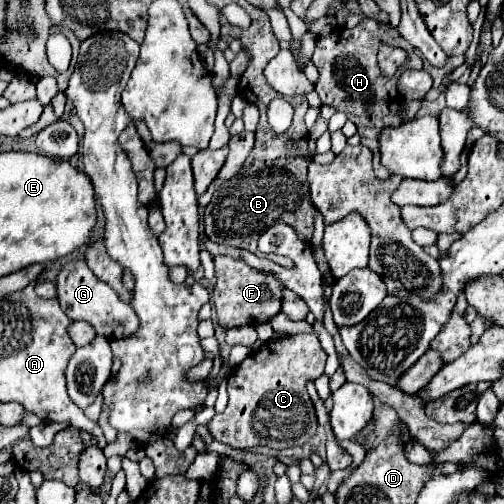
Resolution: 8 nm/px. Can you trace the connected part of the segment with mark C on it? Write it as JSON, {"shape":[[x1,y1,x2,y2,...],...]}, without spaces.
{"shape":[[293,334,283,340,269,340,259,350,249,354,229,376,227,392,229,404,223,414,215,414,215,418,207,424,211,434,231,444,233,448,253,448,253,446,269,446,273,450,285,450,293,446,305,446,317,434,317,414,313,402,305,390,309,380,315,380,323,374,327,354,321,348,321,342,315,334]]}

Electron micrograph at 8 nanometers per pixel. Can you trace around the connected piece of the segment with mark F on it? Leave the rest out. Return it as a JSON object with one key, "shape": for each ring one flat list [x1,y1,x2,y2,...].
{"shape":[[213,256,213,260,215,260,217,282,211,290,211,298,221,326,233,328,245,324,261,324,261,322,269,322,275,314,281,312,281,294,285,286,275,274,251,268,243,258]]}

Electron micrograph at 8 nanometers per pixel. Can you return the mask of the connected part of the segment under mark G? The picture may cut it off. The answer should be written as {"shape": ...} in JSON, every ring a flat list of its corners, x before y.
{"shape":[[85,260,69,262,57,276,57,300,61,302,63,312,75,322,83,320,89,322,97,334,113,340,113,338,129,338,129,334,137,332,139,318,133,312,131,304,125,304,119,300,119,296,111,290,111,286,105,286,85,264]]}

